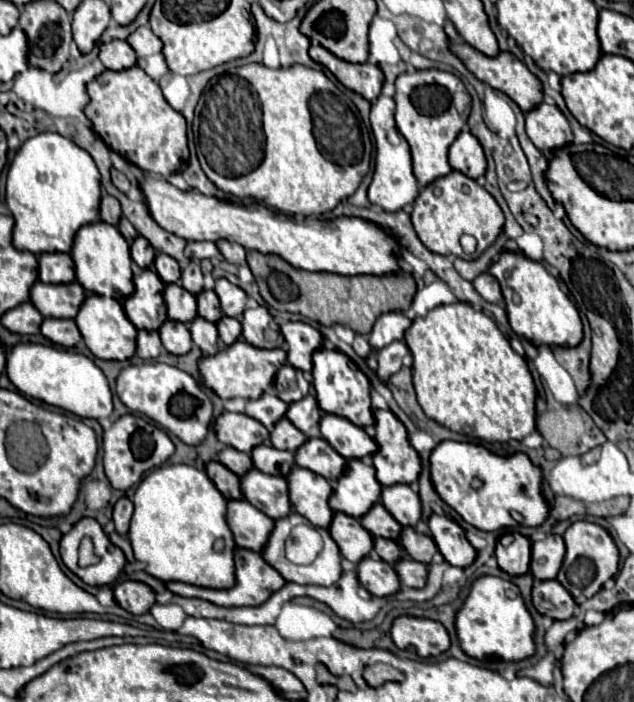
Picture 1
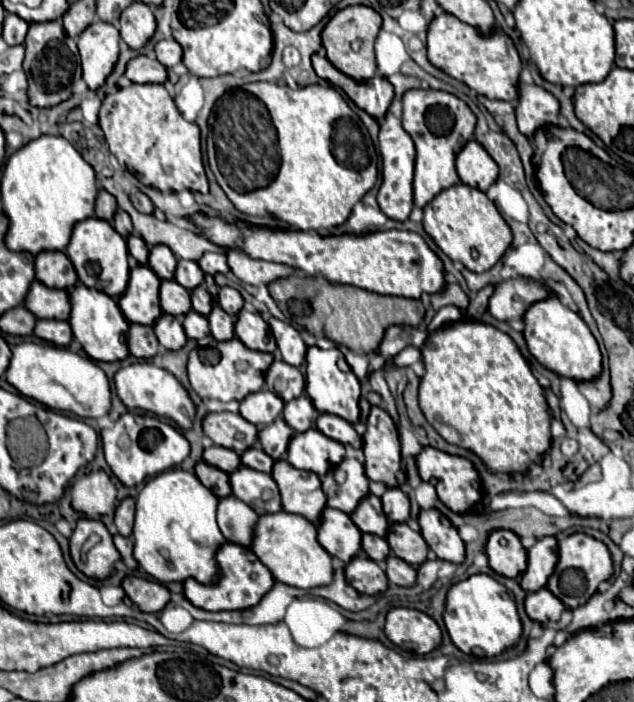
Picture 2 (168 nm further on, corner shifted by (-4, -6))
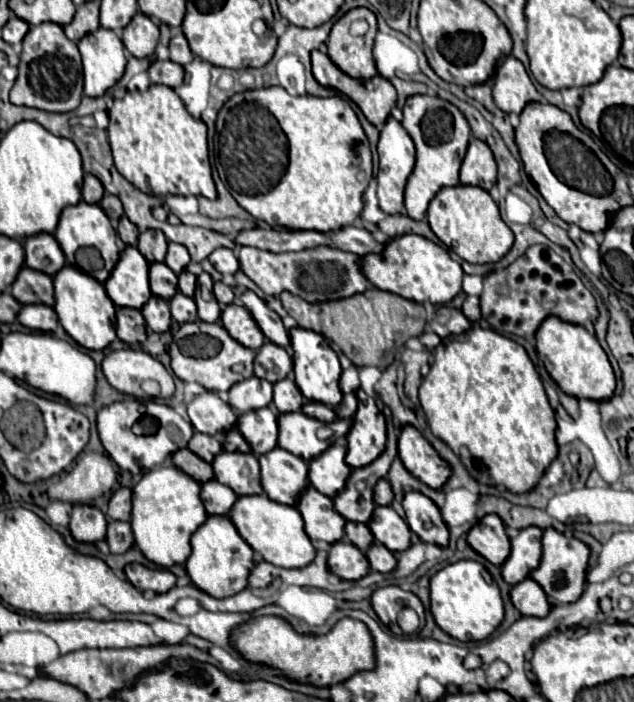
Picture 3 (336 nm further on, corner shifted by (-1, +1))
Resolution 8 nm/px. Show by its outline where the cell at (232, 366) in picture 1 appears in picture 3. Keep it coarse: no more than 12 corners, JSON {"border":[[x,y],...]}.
{"border":[[218,322],[180,324],[168,346],[180,380],[214,392],[254,374],[256,352]]}

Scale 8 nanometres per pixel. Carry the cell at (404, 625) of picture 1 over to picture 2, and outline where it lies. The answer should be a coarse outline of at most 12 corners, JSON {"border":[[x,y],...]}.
{"border":[[387,613],[385,635],[401,651],[427,655],[443,641],[429,615]]}

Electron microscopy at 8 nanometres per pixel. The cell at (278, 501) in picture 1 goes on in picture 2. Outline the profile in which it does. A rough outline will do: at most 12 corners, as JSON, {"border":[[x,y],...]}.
{"border":[[251,467],[233,471],[233,495],[257,515],[283,511],[271,475]]}

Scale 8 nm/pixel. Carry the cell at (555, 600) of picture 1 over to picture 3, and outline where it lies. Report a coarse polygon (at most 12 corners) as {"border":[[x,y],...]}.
{"border":[[526,578],[512,586],[510,600],[524,616],[550,612],[540,584]]}

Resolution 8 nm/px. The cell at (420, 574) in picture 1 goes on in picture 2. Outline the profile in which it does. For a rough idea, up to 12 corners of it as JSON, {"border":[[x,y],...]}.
{"border":[[389,555],[385,573],[389,583],[413,587],[415,567]]}

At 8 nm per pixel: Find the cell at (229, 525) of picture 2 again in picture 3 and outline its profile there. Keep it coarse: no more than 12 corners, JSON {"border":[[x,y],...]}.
{"border":[[218,480],[202,484],[200,498],[208,514],[224,516],[234,492]]}

